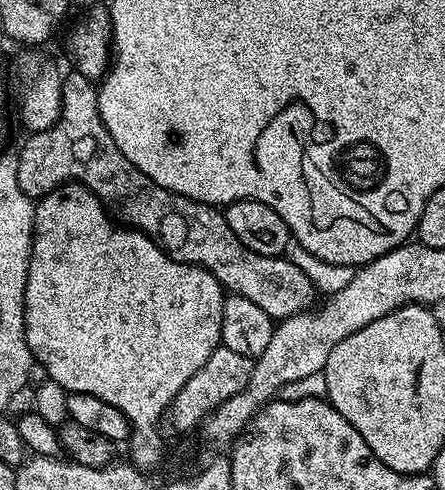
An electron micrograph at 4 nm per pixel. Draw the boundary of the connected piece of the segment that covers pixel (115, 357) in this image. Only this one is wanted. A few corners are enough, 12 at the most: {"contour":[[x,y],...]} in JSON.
{"contour":[[68,181],[35,209],[31,358],[156,430],[221,346],[205,268]]}

